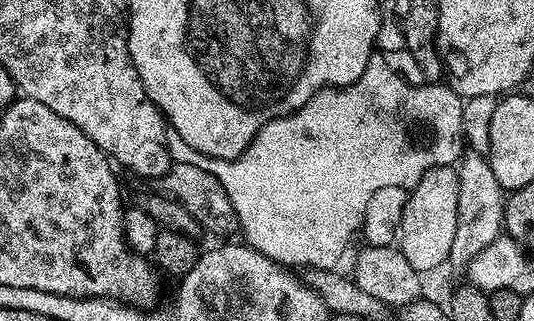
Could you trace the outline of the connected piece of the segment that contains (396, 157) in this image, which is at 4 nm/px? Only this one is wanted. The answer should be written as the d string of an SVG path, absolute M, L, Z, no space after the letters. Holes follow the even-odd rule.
M374 54L367 63L366 69L360 74L354 84L350 84L347 88L324 88L321 92L317 92L299 112L288 116L281 116L279 120L268 122L254 135L254 140L250 143L250 147L242 151L235 160L217 160L211 156L200 154L196 150L192 150L188 146L188 142L184 142L184 138L175 135L171 135L168 140L170 154L179 164L191 164L192 166L200 166L200 170L208 170L208 174L212 174L220 182L220 186L224 186L228 198L232 198L232 206L236 206L238 226L241 235L246 235L243 236L245 243L255 248L257 252L263 252L268 258L272 258L288 266L302 264L301 266L305 266L306 268L333 269L335 265L337 265L334 263L345 254L346 247L349 246L350 239L353 238L354 232L356 236L356 233L361 229L365 218L365 211L368 208L368 202L371 201L376 190L381 190L384 186L400 186L410 190L424 178L426 164L430 164L430 160L434 160L434 167L444 167L445 165L442 160L448 160L451 165L454 166L459 163L460 157L463 155L463 97L457 96L457 94L450 89L449 83L421 83L422 84L414 85L409 84L406 80L401 80L401 78L390 69L388 61L381 60L378 54ZM410 124L430 124L430 132L434 132L434 148L414 148L414 140L410 140L410 136L406 136L406 128L410 128Z

